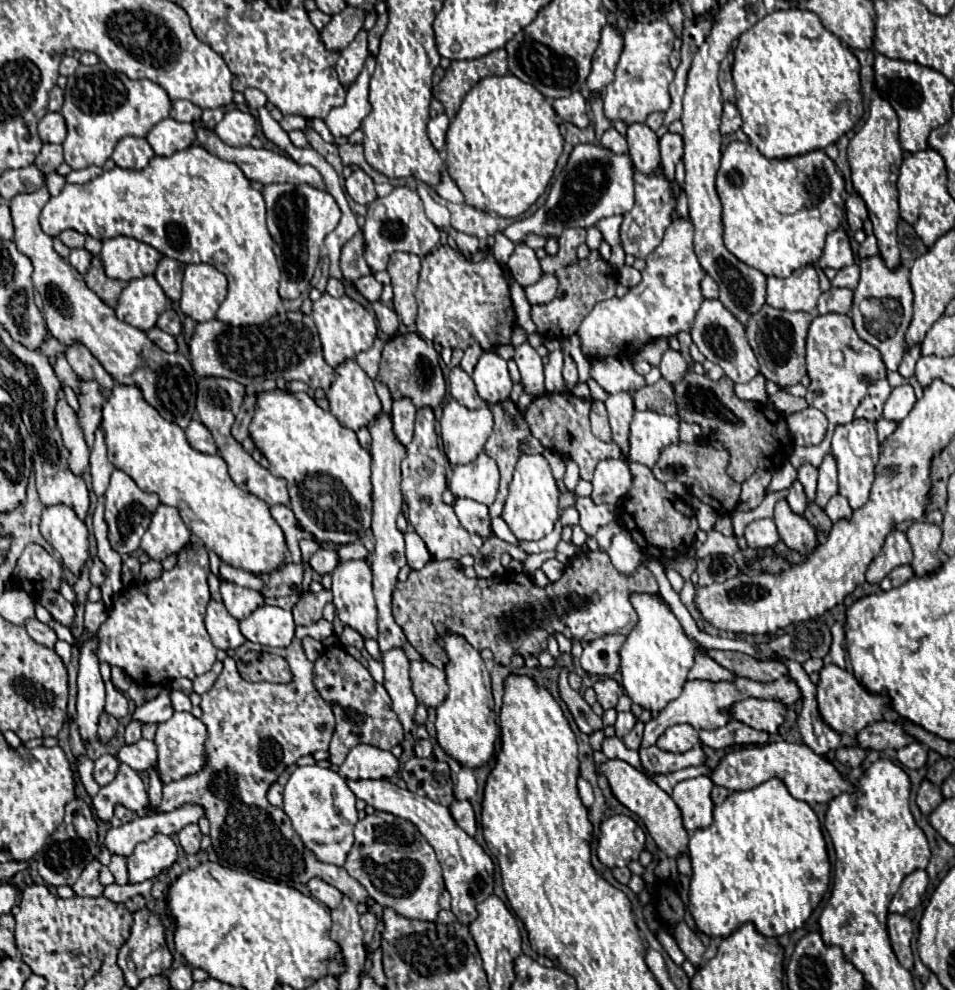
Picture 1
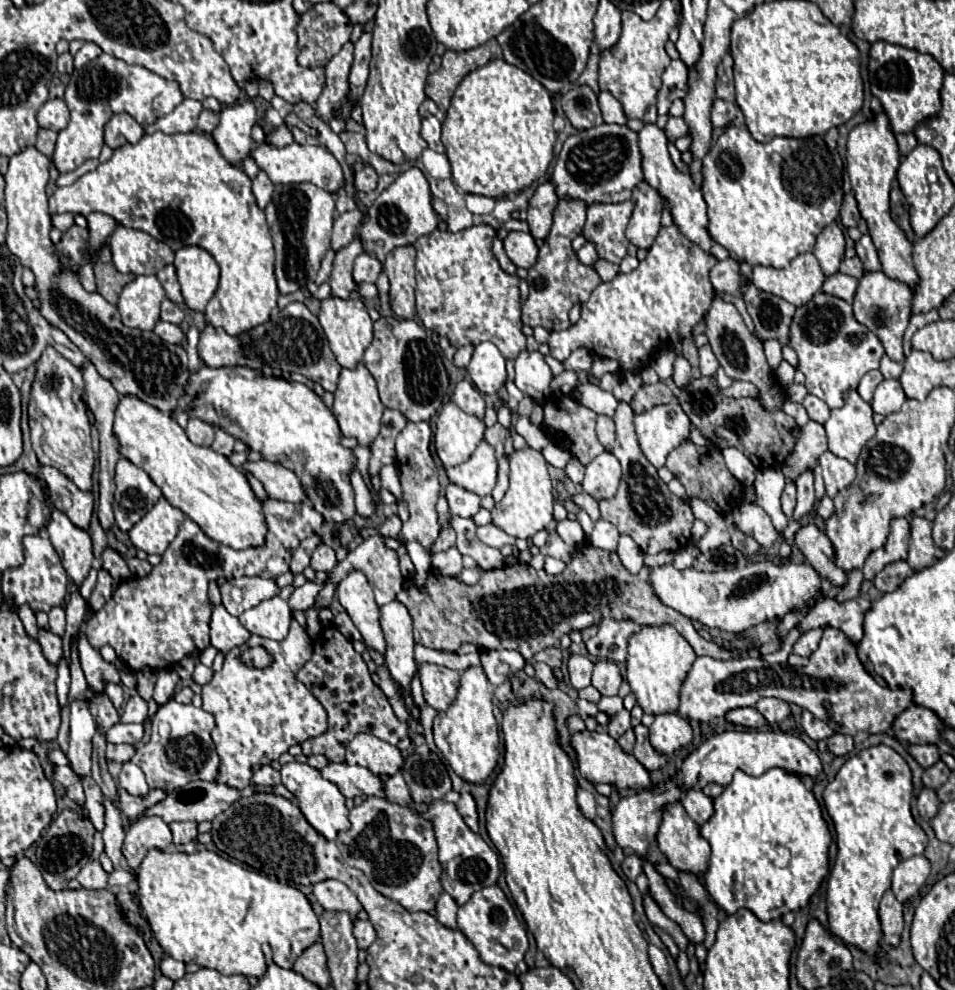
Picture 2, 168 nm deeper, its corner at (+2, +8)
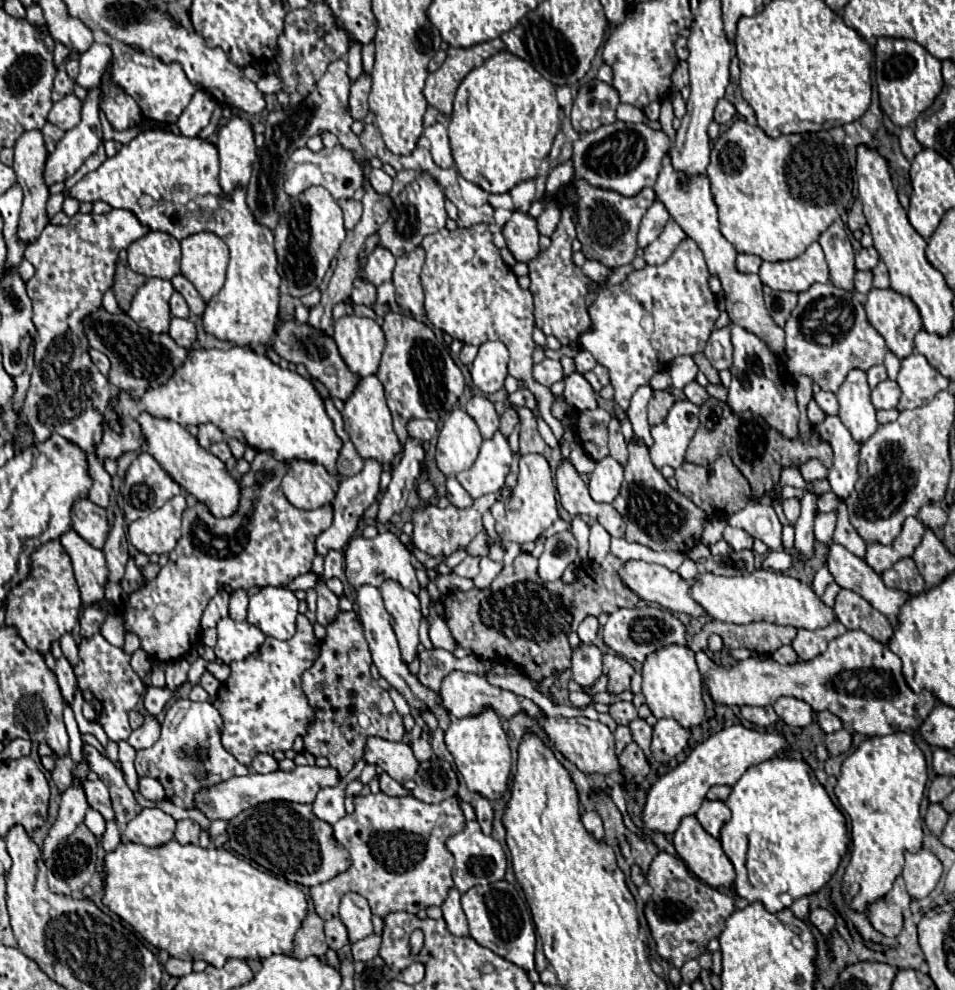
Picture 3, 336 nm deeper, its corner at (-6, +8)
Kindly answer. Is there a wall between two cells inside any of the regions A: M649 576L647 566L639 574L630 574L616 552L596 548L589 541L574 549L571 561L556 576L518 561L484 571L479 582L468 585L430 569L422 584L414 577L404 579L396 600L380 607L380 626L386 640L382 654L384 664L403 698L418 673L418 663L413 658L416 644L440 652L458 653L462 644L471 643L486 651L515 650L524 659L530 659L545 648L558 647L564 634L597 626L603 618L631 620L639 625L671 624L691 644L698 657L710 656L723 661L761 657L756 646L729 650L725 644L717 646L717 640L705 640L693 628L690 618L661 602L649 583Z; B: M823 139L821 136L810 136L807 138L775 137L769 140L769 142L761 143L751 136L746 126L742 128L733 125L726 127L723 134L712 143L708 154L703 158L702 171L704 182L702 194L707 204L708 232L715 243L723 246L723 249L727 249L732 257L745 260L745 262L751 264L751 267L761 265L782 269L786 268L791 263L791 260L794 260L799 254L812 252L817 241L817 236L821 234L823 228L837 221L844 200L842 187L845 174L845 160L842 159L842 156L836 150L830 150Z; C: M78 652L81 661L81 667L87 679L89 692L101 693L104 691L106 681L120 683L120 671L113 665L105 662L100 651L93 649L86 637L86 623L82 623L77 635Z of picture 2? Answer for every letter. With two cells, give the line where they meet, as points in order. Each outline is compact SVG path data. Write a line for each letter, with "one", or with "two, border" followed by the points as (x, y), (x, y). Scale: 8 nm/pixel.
A: two, border (396, 598), (410, 615), (411, 631), (413, 640), (416, 643)
B: one
C: one

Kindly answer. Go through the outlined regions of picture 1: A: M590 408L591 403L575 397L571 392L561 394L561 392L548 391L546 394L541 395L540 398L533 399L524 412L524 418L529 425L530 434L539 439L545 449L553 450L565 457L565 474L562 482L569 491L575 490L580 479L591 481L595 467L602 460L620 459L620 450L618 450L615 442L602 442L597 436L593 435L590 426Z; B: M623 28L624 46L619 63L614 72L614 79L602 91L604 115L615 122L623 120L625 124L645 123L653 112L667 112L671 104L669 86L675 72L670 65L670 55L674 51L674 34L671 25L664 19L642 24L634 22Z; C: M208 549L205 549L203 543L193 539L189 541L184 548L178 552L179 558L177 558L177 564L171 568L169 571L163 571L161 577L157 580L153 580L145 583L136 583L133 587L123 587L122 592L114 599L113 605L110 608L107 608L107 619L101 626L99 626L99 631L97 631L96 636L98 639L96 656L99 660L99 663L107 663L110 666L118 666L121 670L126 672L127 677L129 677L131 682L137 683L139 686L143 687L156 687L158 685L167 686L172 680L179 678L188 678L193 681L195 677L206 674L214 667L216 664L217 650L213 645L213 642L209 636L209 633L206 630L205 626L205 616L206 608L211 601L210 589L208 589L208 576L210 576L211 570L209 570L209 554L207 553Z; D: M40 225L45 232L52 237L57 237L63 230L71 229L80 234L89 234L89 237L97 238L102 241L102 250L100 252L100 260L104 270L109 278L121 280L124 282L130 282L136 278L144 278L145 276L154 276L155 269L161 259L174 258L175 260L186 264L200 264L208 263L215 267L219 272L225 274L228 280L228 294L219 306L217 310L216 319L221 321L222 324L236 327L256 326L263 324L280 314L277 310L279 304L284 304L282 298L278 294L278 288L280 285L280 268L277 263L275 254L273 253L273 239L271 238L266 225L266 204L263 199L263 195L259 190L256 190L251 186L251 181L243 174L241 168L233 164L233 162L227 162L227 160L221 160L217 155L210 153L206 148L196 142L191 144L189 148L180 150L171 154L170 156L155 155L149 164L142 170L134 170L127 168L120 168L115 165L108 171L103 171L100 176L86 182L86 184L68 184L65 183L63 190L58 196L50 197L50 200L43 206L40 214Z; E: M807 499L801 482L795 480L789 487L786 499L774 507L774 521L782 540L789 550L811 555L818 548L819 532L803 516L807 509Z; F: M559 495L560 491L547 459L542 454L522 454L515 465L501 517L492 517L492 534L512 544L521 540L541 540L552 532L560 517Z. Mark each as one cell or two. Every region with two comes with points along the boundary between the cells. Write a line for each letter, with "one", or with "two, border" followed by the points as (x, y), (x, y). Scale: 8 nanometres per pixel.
A: two, border (565, 458), (568, 457), (577, 466), (580, 478)
B: one
C: one
D: two, border (102, 241), (105, 238), (116, 235), (135, 237), (149, 243), (164, 256)
E: two, border (786, 499), (788, 506), (796, 513), (802, 515)
F: two, border (499, 517), (506, 523), (508, 529), (519, 541)

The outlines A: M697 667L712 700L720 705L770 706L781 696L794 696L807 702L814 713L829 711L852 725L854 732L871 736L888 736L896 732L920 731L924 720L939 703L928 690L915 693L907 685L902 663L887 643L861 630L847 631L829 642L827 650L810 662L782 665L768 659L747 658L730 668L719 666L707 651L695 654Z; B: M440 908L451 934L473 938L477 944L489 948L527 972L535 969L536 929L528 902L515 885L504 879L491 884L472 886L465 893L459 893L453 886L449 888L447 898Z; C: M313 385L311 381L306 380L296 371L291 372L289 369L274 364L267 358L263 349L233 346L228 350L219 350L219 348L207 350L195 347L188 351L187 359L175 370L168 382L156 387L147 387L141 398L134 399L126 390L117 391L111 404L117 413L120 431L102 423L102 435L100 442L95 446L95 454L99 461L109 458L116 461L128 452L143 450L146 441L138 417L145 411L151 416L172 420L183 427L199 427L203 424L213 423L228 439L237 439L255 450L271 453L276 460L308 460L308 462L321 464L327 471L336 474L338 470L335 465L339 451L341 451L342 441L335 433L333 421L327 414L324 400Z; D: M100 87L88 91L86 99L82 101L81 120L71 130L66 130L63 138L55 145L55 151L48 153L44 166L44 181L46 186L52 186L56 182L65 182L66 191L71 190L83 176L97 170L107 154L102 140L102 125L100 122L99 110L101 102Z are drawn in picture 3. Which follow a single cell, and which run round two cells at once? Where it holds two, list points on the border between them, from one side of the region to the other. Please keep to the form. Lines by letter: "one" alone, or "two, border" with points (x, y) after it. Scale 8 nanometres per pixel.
A: one
B: two, border (461, 893), (460, 905), (465, 914), (470, 936)
C: one
D: two, border (102, 140), (98, 148), (70, 176), (63, 180)

